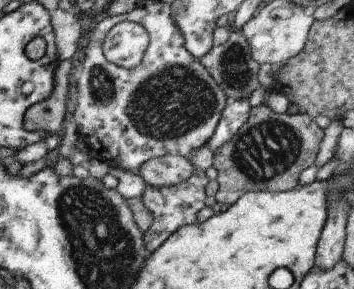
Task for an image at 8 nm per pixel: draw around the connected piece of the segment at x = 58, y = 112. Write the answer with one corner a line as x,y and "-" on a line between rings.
63,59
56,70
55,90
51,98
42,103
34,104
27,111
25,125
31,132
46,132
51,134
61,134
67,120
67,98
69,98
69,88
71,88
71,70
73,62

